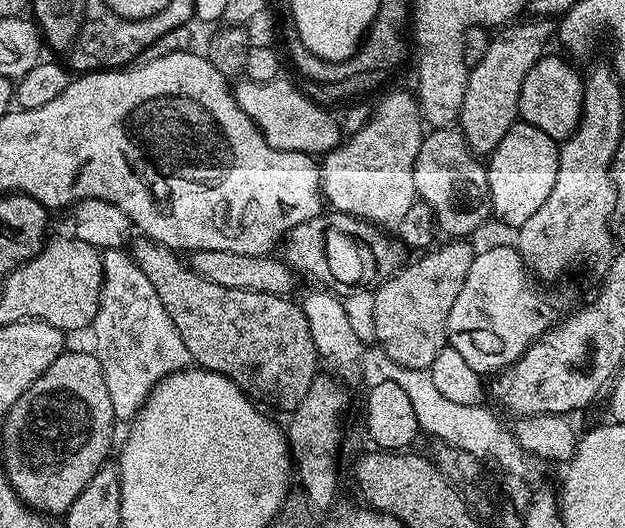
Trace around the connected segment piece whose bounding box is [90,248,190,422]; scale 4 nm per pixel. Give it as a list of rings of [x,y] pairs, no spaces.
[[[109,248],[103,253],[102,259],[104,281],[100,286],[100,305],[91,326],[90,335],[96,343],[94,354],[106,378],[110,406],[114,406],[117,421],[128,422],[140,411],[157,382],[166,378],[171,372],[179,372],[189,367],[190,357],[186,350],[186,342],[182,342],[174,322],[170,322],[170,314],[166,314],[166,306],[162,306],[162,298],[158,298],[158,290],[150,286],[150,278],[142,274],[142,270],[131,255],[118,248]]]

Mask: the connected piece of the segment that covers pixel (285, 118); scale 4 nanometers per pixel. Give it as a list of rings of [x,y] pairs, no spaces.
[[[244,78],[236,83],[233,87],[233,96],[239,108],[255,122],[268,145],[287,152],[322,156],[341,143],[341,125],[328,118],[324,109],[284,81],[284,78],[277,78],[269,83],[254,83],[253,80]]]

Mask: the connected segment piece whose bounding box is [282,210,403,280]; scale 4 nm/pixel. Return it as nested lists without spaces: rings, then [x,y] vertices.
[[[331,210],[321,212],[306,222],[299,223],[291,229],[285,237],[282,249],[284,248],[283,259],[293,271],[306,276],[309,270],[316,272],[316,254],[318,258],[328,258],[328,228],[332,232],[332,225],[354,225],[354,230],[362,236],[362,246],[360,247],[361,260],[363,264],[363,279],[374,280],[387,279],[396,271],[403,261],[401,245],[393,242],[381,229],[369,221],[358,220],[356,216],[346,215],[344,212],[334,212]]]

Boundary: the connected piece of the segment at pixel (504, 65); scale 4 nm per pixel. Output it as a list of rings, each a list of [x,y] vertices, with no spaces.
[[[531,19],[525,24],[510,25],[511,23],[509,23],[507,26],[501,27],[497,31],[501,32],[492,36],[490,50],[486,50],[486,58],[482,58],[482,62],[478,62],[478,66],[474,66],[469,71],[466,94],[462,98],[462,106],[460,107],[458,127],[464,133],[464,140],[473,153],[490,154],[498,146],[498,142],[502,142],[502,138],[506,138],[506,134],[513,124],[517,123],[520,115],[518,98],[522,94],[522,82],[526,82],[526,74],[530,74],[532,67],[546,55],[549,51],[548,43],[551,40],[553,43],[554,37],[557,35],[557,25],[551,19]]]

